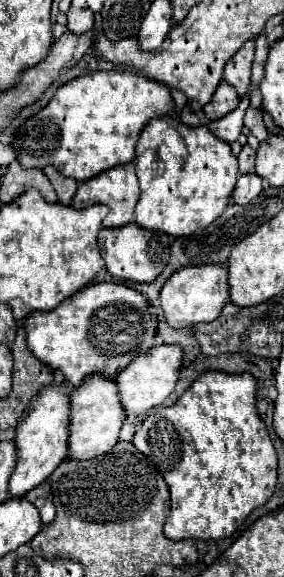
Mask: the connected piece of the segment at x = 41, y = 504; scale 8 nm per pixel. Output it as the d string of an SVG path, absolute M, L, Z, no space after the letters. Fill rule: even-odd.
M42 482L34 490L30 490L26 494L26 500L36 504L44 524L50 524L54 520L54 504L52 504L52 492L50 492L50 484L48 482Z

